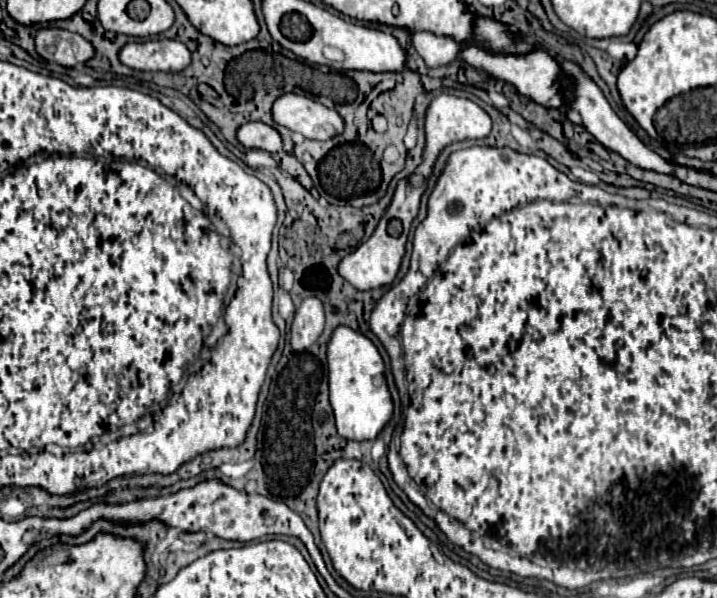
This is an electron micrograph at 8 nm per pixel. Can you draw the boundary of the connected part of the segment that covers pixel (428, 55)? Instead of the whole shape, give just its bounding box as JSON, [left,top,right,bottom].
[412,32,462,68]

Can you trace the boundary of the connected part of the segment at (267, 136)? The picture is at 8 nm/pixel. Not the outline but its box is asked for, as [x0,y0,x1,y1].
[236,122,282,152]

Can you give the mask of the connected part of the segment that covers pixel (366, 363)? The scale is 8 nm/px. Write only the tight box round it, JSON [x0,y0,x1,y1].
[328,326,392,440]

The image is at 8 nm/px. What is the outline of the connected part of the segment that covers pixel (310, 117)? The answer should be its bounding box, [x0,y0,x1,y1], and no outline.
[272,92,342,140]

